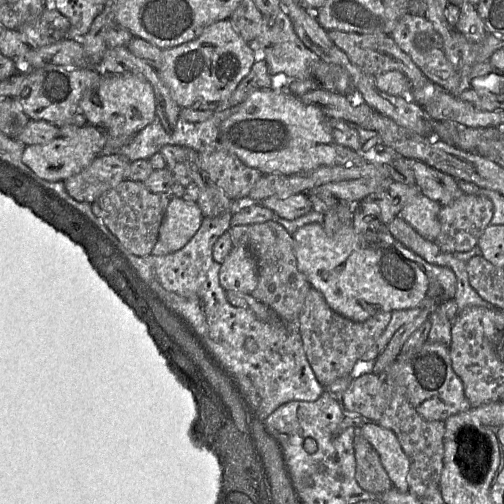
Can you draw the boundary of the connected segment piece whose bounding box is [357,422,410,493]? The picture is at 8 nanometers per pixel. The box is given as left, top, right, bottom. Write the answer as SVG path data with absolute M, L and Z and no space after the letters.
M375 422L364 423L357 428L357 432L377 451L393 486L402 493L408 492L410 462L396 435Z

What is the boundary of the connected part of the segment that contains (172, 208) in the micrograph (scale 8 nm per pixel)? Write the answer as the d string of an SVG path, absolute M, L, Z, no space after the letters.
M183 198L170 200L152 254L167 255L183 248L196 234L203 219L197 202Z

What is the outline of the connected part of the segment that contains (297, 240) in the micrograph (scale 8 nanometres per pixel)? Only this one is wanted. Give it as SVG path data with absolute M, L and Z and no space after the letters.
M312 223L297 229L292 237L299 270L311 286L321 292L331 309L352 321L363 322L380 312L435 307L455 297L456 277L453 271L426 262L397 241L387 229L379 232L379 241L371 242L357 234L353 225L343 226L335 235L329 236L323 224Z

